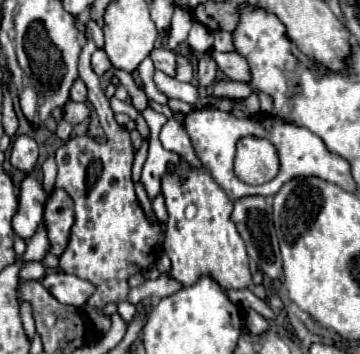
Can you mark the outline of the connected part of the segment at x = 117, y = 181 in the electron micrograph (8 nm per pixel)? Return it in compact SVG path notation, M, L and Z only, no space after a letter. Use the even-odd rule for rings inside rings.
M87 40L79 58L79 76L89 90L89 102L95 106L101 126L105 126L107 140L87 150L87 166L75 166L75 146L67 146L65 142L55 156L59 168L55 188L63 188L75 202L75 222L71 226L69 244L59 256L59 268L67 274L89 280L95 286L95 292L87 304L101 310L109 302L125 302L129 294L129 276L145 272L155 264L155 250L159 236L165 232L165 224L149 222L135 196L131 180L135 148L127 128L115 122L109 100L99 86L99 76L91 68L91 54L95 50L95 42Z

